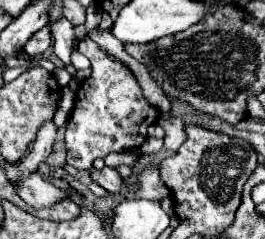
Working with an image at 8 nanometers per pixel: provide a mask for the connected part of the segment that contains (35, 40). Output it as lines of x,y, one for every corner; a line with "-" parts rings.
42,28
26,42
24,52
30,56
36,56
36,54
44,54
50,46
52,46
52,34
48,28

